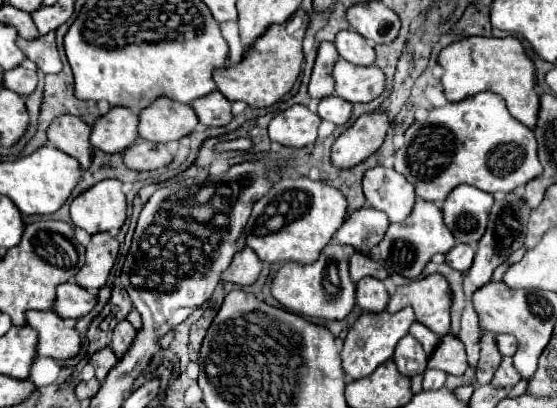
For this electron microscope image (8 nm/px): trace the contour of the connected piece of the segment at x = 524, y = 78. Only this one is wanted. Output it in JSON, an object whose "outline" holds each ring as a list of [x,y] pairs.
{"outline":[[[468,37],[450,43],[440,51],[438,63],[444,69],[440,79],[448,101],[462,101],[480,91],[494,91],[504,97],[508,111],[526,127],[534,129],[538,119],[538,93],[534,91],[534,65],[516,37]]]}

